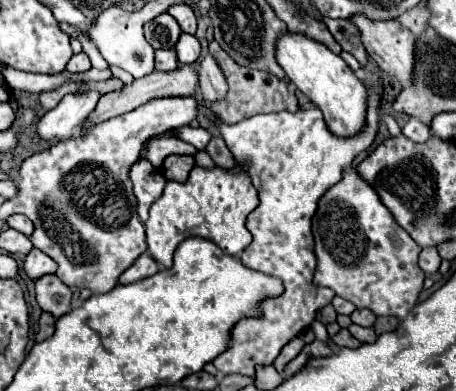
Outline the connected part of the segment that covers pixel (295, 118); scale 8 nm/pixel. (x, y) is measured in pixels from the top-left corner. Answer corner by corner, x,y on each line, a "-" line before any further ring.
366,81
368,107
366,123
354,137
338,137
328,131
322,111
318,107
300,109
296,113
280,111
270,115
254,115
242,123
226,125
212,117
212,123
220,129
222,139
234,153
236,161
252,179
258,189
260,205
248,215
246,229
252,233
252,243
242,251
240,259
246,267
280,277
284,281
284,295
276,299
266,299
262,303
264,317
242,319
232,333
232,347
218,355
212,363
214,367
228,375
254,375
254,365
272,365
280,349
300,335
316,319
318,311
328,305
334,291
320,289
312,285
312,273
316,267
316,257
312,251
312,215
316,211
318,199
334,183
342,179
342,171
352,163
352,159
368,149
378,131
378,105
382,99
382,81

